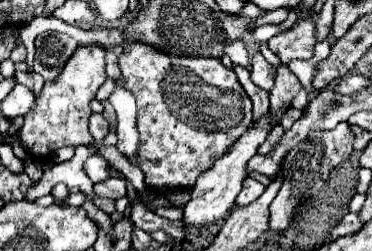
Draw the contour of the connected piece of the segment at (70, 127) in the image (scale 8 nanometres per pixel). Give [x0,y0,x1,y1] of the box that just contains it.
[17,44,105,164]

